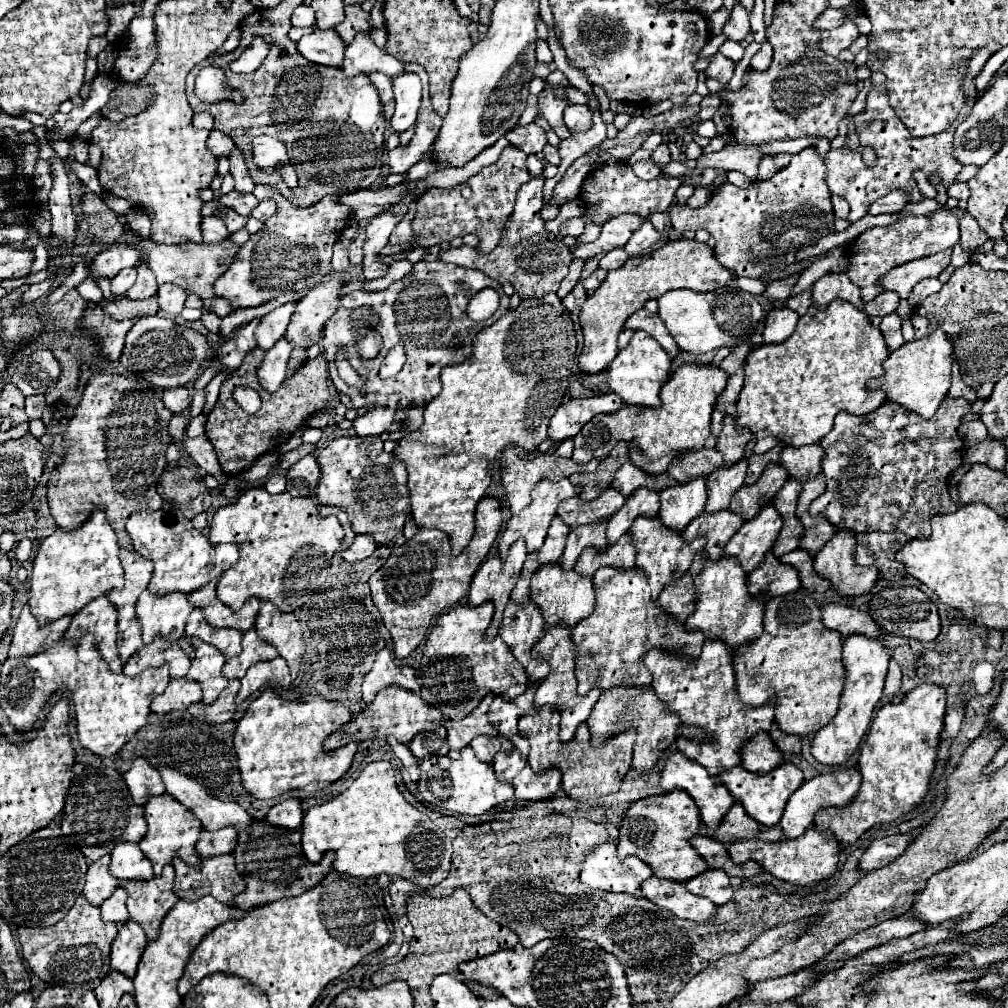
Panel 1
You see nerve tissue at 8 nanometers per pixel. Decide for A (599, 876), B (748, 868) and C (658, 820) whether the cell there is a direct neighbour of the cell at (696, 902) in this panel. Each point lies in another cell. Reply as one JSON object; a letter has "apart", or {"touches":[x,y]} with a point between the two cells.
{"A":{"touches":[641,883]},"B":"apart","C":{"touches":[667,879]}}

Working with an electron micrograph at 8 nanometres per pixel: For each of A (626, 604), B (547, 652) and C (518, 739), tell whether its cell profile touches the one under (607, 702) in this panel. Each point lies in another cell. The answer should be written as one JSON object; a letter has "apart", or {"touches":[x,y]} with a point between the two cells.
{"A":{"touches":[628,685]},"B":{"touches":[592,707]},"C":"apart"}

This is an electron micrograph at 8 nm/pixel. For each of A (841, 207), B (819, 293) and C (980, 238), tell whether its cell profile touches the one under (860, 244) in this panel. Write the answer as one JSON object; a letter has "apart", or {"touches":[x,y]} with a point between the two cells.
{"A":"apart","B":{"touches":[856,285]},"C":{"touches":[958,223]}}

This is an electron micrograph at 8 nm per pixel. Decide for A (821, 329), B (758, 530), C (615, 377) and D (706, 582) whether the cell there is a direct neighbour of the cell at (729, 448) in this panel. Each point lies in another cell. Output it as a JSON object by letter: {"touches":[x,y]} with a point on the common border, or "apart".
{"A":{"touches":[742,427]},"B":"apart","C":"apart","D":"apart"}

